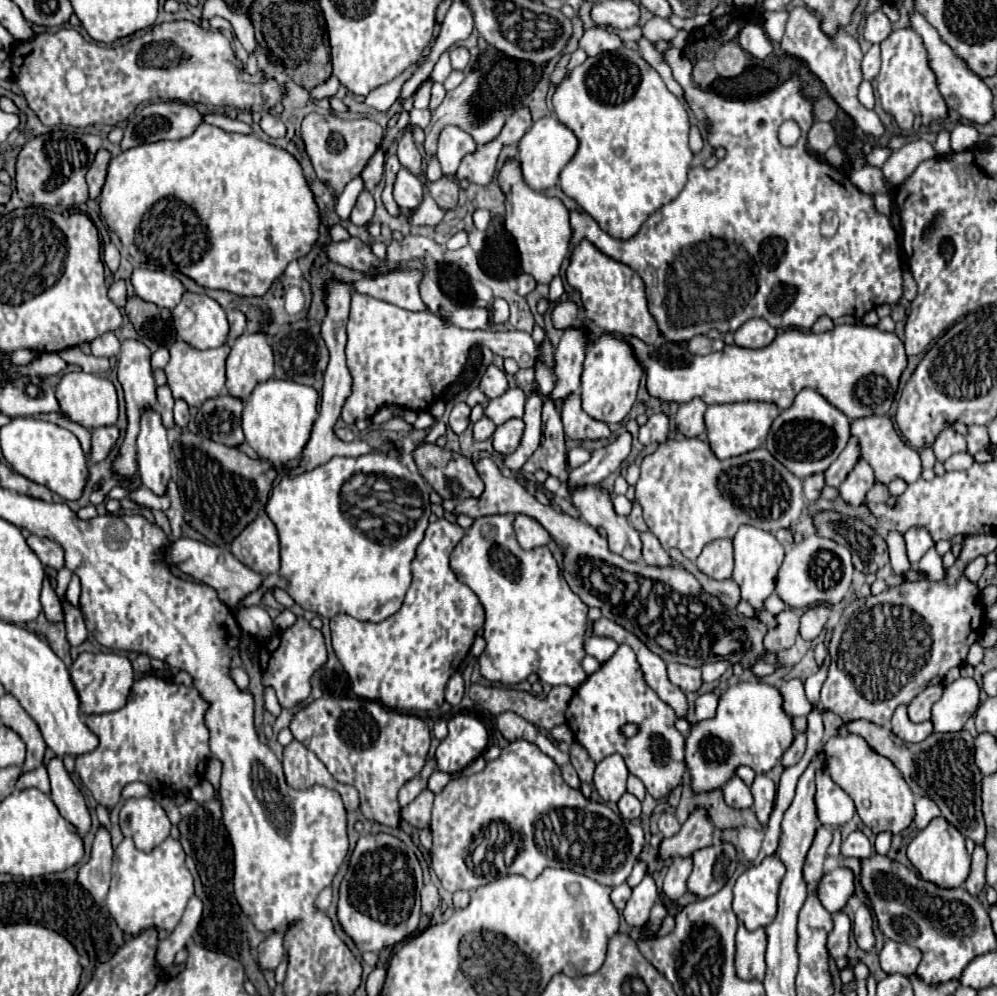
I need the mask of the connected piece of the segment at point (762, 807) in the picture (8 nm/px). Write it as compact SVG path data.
M757 776L753 786L751 786L751 794L755 798L753 810L757 814L757 820L763 824L763 828L767 828L767 820L773 812L773 802L775 802L775 784L771 778L767 776Z

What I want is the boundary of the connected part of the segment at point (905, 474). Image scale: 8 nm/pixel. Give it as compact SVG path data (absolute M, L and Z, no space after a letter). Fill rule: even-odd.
M865 416L851 420L851 436L859 440L861 458L869 462L875 472L875 480L889 484L893 478L903 478L907 484L915 482L921 476L921 460L915 448L909 448L907 442L901 440L895 424L889 416Z

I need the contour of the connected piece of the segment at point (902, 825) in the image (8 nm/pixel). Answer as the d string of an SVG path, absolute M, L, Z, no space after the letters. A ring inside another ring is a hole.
M849 734L849 736L829 738L823 742L819 752L825 754L827 774L837 786L841 786L851 796L859 818L863 820L865 826L873 830L873 834L879 832L899 834L913 822L915 798L907 782L903 780L901 772L887 758L875 754L861 736Z

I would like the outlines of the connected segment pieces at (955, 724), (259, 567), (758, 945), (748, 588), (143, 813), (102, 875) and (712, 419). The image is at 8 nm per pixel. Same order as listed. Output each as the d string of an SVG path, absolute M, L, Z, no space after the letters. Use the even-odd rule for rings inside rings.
M959 678L945 686L941 700L933 706L935 732L959 732L979 706L981 686L975 678Z
M267 514L257 516L231 542L233 556L259 574L273 574L279 570L279 540L277 528Z
M743 924L737 930L737 956L735 956L735 970L737 976L743 980L763 980L765 976L765 946L767 936L763 928L749 932Z
M741 526L733 538L733 546L735 546L733 580L739 584L741 598L753 606L757 616L761 616L765 612L765 600L775 592L775 580L777 580L779 568L783 564L783 554L785 554L783 546L773 534L759 530L755 526Z
M129 798L119 810L119 826L143 852L159 846L171 830L165 810L151 798Z
M99 828L91 858L87 864L81 866L79 870L79 882L89 894L101 902L105 900L109 892L109 880L111 880L111 858L113 858L113 846L111 846L111 836L105 828Z
M735 402L735 404L707 406L705 424L707 424L707 440L713 454L719 460L725 460L761 448L767 440L775 416L779 416L779 408L771 402Z

